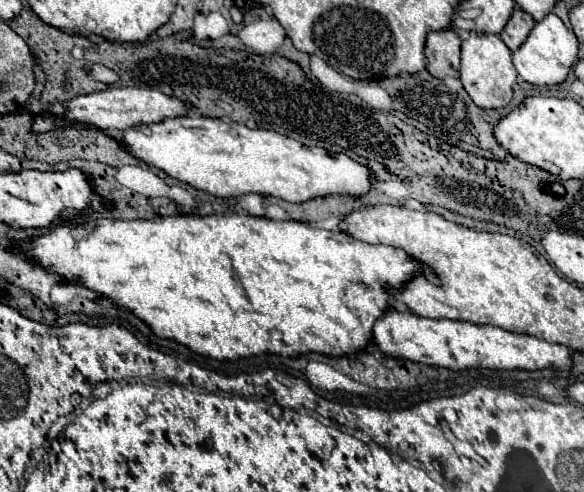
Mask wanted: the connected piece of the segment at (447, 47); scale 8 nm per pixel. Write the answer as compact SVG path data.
M453 29L445 31L431 31L425 43L427 55L427 69L433 77L459 77L459 53L461 53L461 39Z

